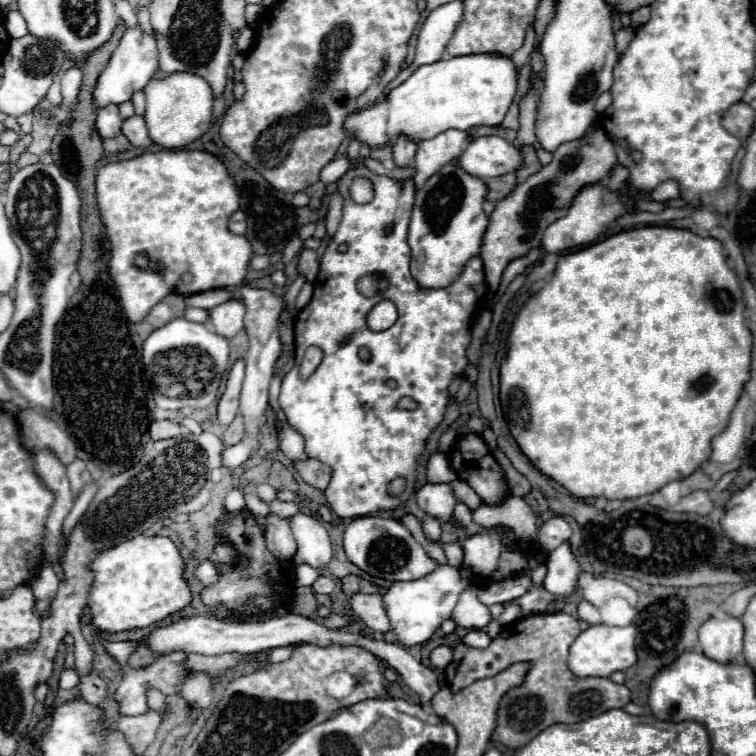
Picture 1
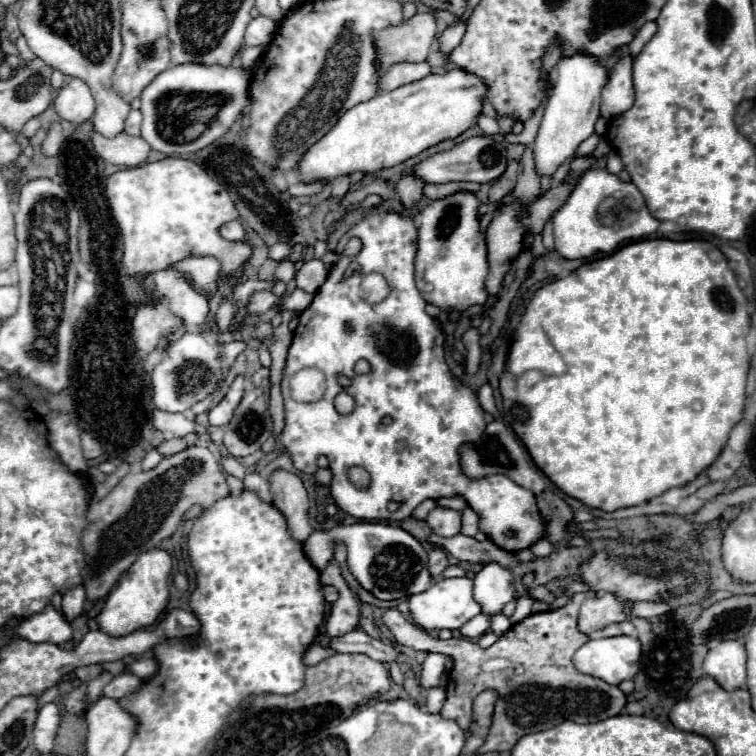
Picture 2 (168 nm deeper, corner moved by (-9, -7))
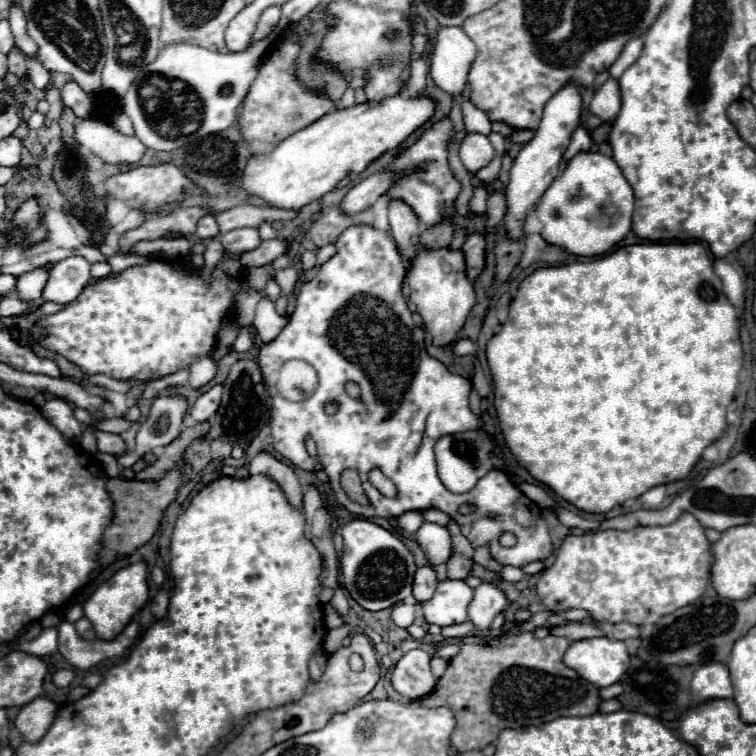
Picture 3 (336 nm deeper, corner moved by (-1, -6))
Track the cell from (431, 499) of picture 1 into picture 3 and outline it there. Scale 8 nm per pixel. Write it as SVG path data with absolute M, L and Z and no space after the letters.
M423 523L421 529L415 533L415 539L431 567L445 563L451 557L451 535L445 527L435 523Z

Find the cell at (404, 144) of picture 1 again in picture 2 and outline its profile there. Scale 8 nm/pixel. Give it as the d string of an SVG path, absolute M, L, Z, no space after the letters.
M403 172L401 174L395 190L397 190L397 194L399 194L399 198L401 198L405 208L411 208L421 200L423 186L425 186L423 180L419 176L415 176L413 172Z

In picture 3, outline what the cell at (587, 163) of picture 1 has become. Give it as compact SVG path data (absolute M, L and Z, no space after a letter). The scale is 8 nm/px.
M471 233L463 247L461 247L463 255L465 255L465 275L475 281L477 275L483 271L485 267L485 239L479 233Z

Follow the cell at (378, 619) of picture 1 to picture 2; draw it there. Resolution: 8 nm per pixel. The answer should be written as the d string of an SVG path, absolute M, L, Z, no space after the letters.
M573 594L573 598L559 610L527 616L523 622L511 626L491 648L485 650L467 638L431 638L425 630L407 622L397 608L383 610L383 624L391 630L397 644L425 652L441 652L453 658L453 670L447 684L447 702L441 710L441 716L455 720L465 732L471 720L473 698L487 688L499 692L493 726L487 742L479 748L479 754L493 750L505 752L511 750L517 740L521 740L521 736L551 728L563 718L571 718L579 724L601 722L609 716L621 714L621 710L627 706L627 696L617 686L611 686L593 676L585 676L573 666L571 658L575 650L589 640L589 636L577 628L579 606L587 596L591 594Z

